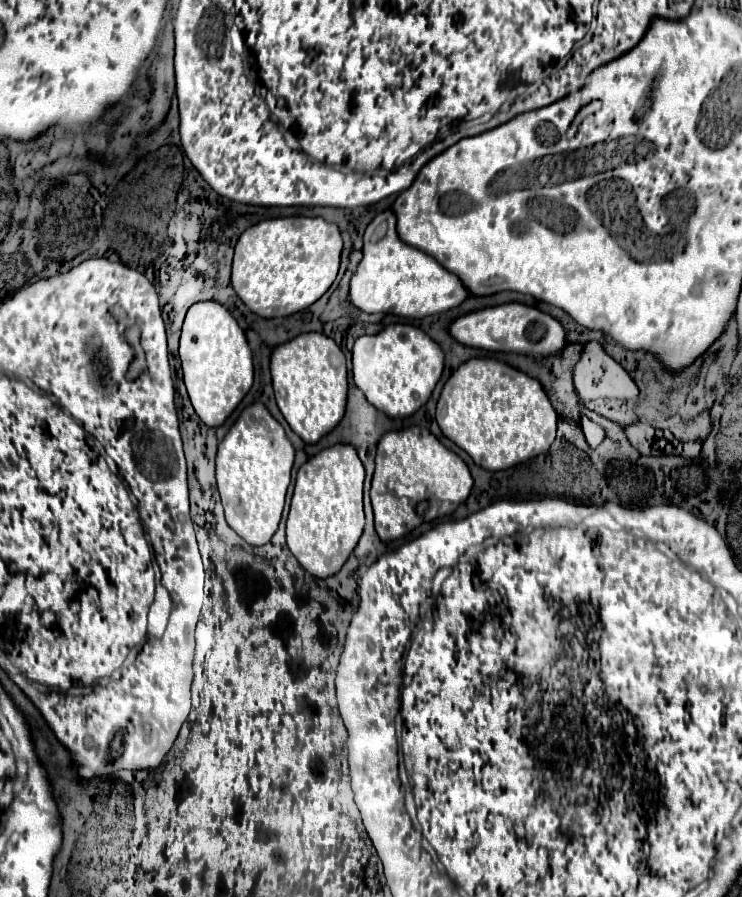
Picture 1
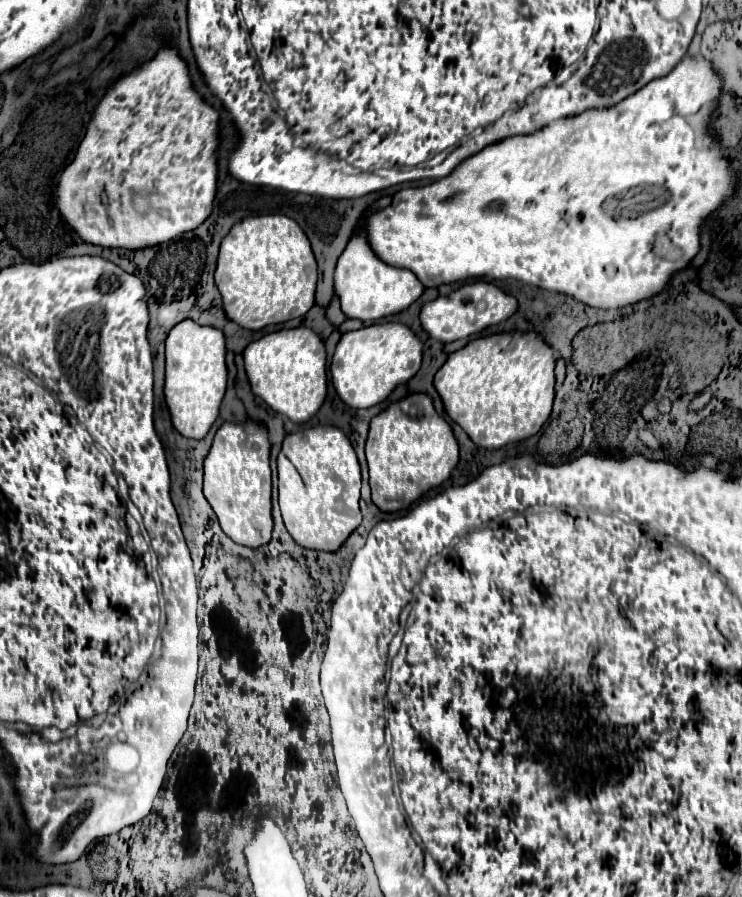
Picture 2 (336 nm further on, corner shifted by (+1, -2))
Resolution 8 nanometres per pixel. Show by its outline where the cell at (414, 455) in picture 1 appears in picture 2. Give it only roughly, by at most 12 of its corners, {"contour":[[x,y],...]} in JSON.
{"contour":[[426,394],[372,418],[372,502],[400,512],[446,482],[458,442]]}

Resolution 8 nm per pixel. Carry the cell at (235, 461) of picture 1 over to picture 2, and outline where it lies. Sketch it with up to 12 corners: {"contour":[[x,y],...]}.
{"contour":[[224,422],[204,496],[248,548],[272,532],[270,434]]}

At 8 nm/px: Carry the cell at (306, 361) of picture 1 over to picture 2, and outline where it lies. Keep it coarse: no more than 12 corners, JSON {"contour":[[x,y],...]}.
{"contour":[[310,328],[250,342],[252,392],[294,424],[326,400],[326,348]]}

